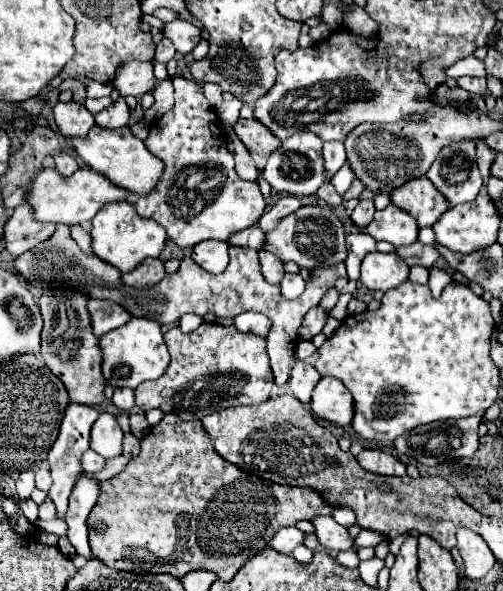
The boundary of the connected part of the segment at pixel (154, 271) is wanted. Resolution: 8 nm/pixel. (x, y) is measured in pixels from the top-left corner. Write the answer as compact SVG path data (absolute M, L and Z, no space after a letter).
M146 258L132 272L122 274L122 282L132 288L150 288L156 286L164 276L166 276L164 264L158 258Z

